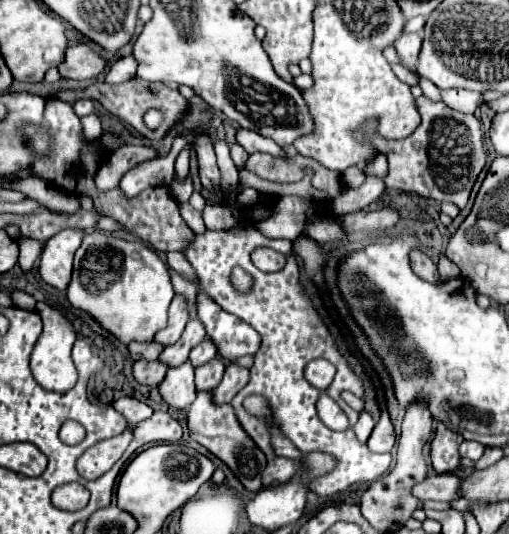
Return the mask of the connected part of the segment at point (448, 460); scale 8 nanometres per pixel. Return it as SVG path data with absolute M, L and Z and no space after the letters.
M439 423L435 437L431 441L431 465L437 473L447 473L459 467L459 453L457 447L463 441L459 433L453 433L451 429L445 429L445 425Z

